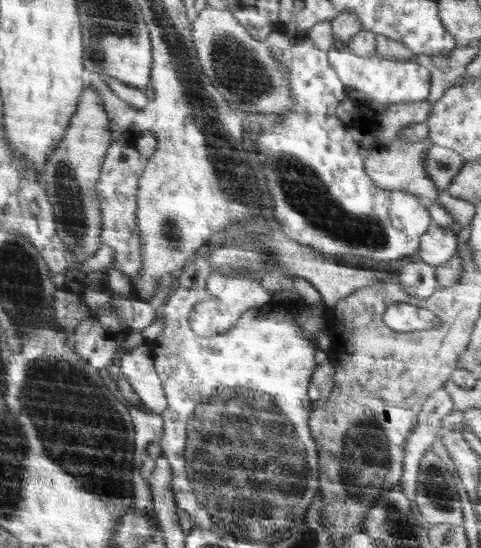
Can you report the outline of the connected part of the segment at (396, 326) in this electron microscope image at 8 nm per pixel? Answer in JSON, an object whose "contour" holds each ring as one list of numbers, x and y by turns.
{"contour":[[405,303,391,306,385,312,384,321,395,332,425,331,441,326,441,320,430,309]]}

